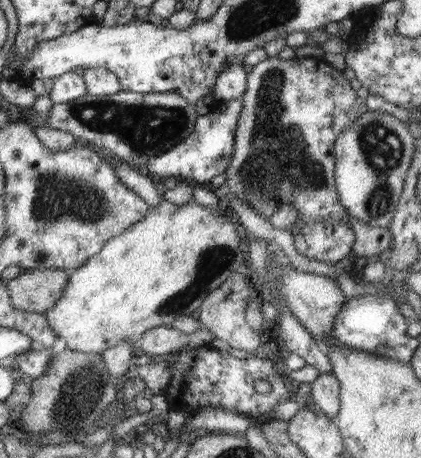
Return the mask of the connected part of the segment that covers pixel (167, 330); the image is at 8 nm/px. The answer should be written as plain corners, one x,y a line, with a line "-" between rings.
171,326
155,327
141,335
137,351
152,356
163,356
173,354
173,352
177,352
181,348
187,348
187,346
193,348
193,346
210,345
213,338
213,333
205,328
201,328
195,333
185,334

